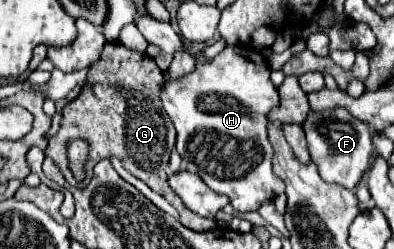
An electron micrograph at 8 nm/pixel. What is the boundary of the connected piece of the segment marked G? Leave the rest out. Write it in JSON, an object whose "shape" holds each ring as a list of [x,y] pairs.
{"shape":[[[106,43],[98,61],[90,65],[90,71],[86,75],[86,85],[82,87],[80,95],[66,103],[62,107],[62,123],[60,131],[48,141],[46,155],[52,157],[56,167],[62,171],[64,179],[70,185],[76,185],[76,179],[72,177],[68,169],[68,161],[64,157],[64,145],[66,139],[88,139],[90,143],[90,159],[86,165],[86,179],[82,185],[86,185],[92,177],[92,169],[98,161],[108,157],[118,157],[122,165],[132,171],[138,179],[142,179],[152,191],[164,195],[180,213],[180,223],[192,231],[212,231],[216,229],[216,223],[212,219],[202,219],[190,209],[184,207],[182,201],[178,201],[176,193],[168,187],[168,175],[166,165],[170,161],[170,153],[176,143],[176,131],[174,125],[164,113],[162,101],[160,101],[160,85],[162,85],[162,71],[154,63],[152,57],[146,53],[132,51],[124,47],[122,43]]]}

